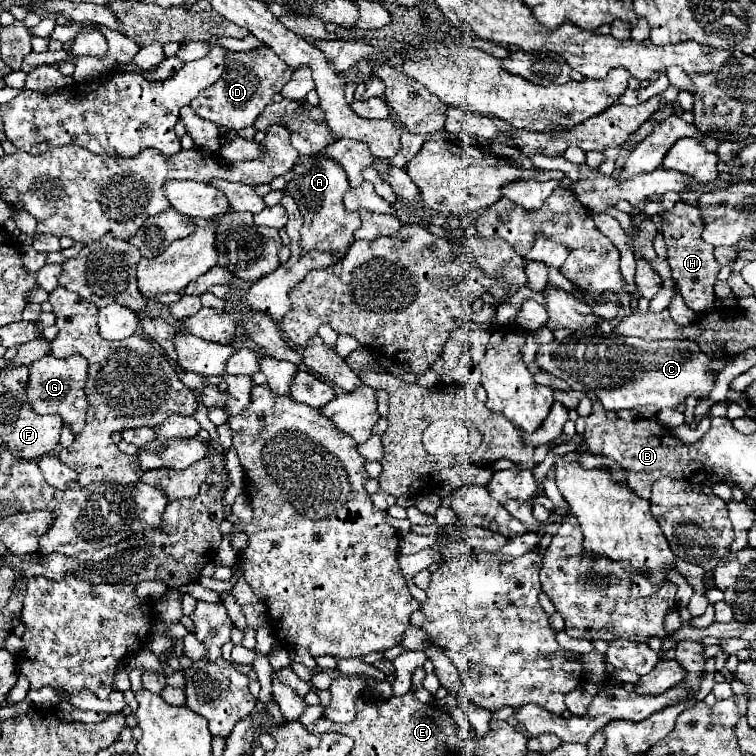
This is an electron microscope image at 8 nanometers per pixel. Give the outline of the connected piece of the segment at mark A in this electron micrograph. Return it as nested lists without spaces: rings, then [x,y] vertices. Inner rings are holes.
[[[316,154],[316,156],[300,156],[298,162],[292,166],[292,170],[286,174],[286,180],[288,192],[298,204],[300,214],[304,218],[304,224],[300,228],[300,250],[304,254],[312,250],[328,252],[334,258],[334,262],[340,262],[348,246],[354,242],[354,232],[360,226],[358,212],[348,212],[342,204],[342,196],[350,190],[346,174],[336,162]]]

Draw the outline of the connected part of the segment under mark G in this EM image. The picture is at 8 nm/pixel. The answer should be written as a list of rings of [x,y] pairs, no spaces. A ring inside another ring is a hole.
[[[44,356],[42,360],[30,366],[30,386],[28,386],[28,400],[36,414],[58,414],[62,416],[64,424],[72,426],[72,432],[78,434],[84,428],[86,418],[86,358],[70,356],[70,358],[54,358]]]

